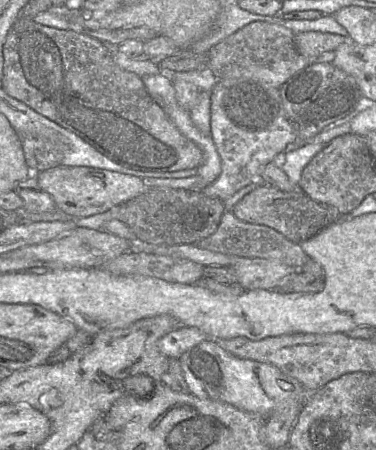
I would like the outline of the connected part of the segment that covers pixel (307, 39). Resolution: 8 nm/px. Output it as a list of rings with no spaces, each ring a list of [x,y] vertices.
[[[306,31],[296,34],[294,41],[298,52],[311,62],[324,52],[335,51],[339,45],[348,41],[348,37],[334,33]]]

